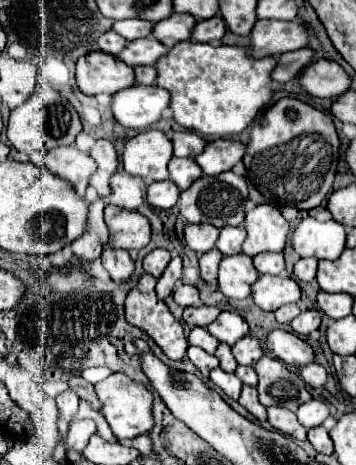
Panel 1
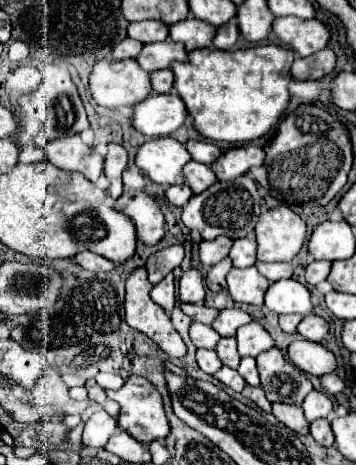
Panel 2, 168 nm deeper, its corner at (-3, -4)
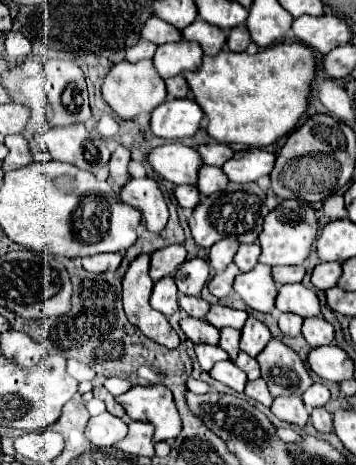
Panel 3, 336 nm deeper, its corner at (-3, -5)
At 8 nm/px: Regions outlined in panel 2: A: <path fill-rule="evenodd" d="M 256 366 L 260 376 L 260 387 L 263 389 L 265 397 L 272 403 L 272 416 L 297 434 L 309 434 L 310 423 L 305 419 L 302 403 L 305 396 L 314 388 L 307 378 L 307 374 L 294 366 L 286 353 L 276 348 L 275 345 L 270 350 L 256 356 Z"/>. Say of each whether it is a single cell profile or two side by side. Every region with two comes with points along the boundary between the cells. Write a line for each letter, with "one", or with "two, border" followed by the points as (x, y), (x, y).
A: two, border (272, 403), (274, 401), (282, 401), (287, 404), (301, 405)

